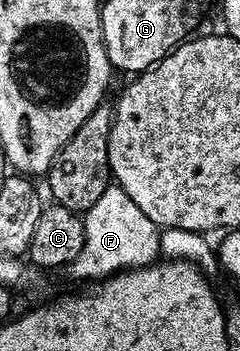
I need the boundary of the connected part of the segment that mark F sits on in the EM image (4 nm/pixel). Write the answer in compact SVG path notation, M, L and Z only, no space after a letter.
M116 183L107 186L97 202L83 214L85 242L65 272L75 280L100 280L129 268L147 267L160 255L160 228Z

